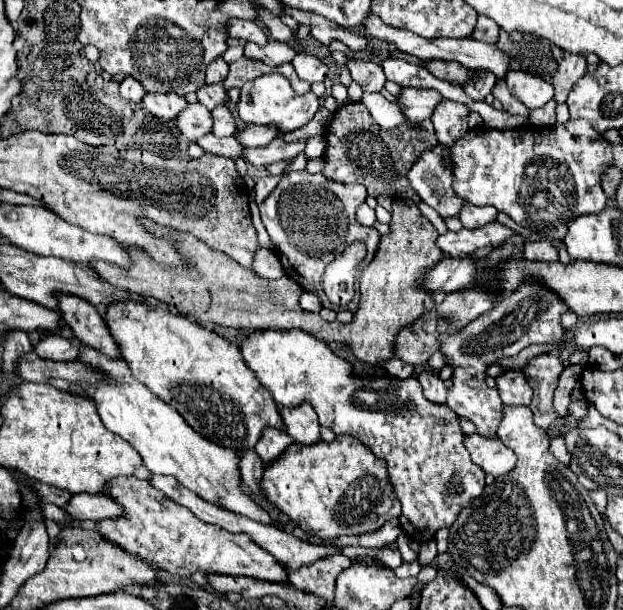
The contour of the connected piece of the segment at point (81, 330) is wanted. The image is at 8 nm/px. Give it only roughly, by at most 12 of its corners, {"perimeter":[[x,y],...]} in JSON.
{"perimeter":[[61,297],[65,323],[85,345],[121,359],[103,315],[79,297]]}

